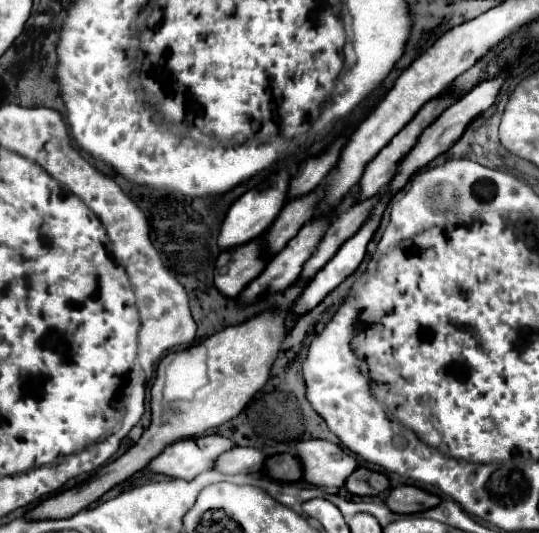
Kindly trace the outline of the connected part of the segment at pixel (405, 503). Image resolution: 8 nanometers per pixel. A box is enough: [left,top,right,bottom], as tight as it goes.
[385,485,439,513]

